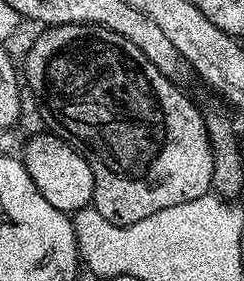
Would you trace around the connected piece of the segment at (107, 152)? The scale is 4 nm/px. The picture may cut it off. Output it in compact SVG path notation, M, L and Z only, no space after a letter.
M61 24L60 26L49 26L40 29L40 34L36 36L35 43L27 50L27 63L21 66L21 74L25 79L25 86L31 89L31 94L39 98L39 114L43 117L43 122L48 131L56 134L58 138L64 138L69 145L89 164L93 172L95 181L95 197L93 205L105 220L109 220L118 226L128 226L137 220L145 220L153 212L161 212L161 208L173 208L177 204L186 202L198 202L199 197L211 190L211 177L213 176L213 152L209 144L207 129L203 123L203 116L200 107L194 106L180 87L171 79L166 78L137 48L137 44L129 44L125 36L117 36L104 26L90 26L89 24Z

